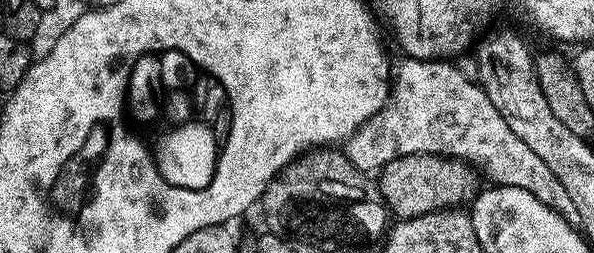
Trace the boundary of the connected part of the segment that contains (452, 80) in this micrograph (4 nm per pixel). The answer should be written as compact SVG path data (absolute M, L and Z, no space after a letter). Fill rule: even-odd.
M404 57L402 61L390 83L387 103L346 139L345 153L358 170L375 172L393 159L410 154L440 154L443 158L458 160L471 168L480 166L484 176L489 180L488 183L523 188L544 204L551 206L557 213L564 216L574 215L573 201L569 200L564 185L553 176L552 169L545 161L541 160L502 119L478 81L470 82L457 67L451 66L455 64L447 60Z

